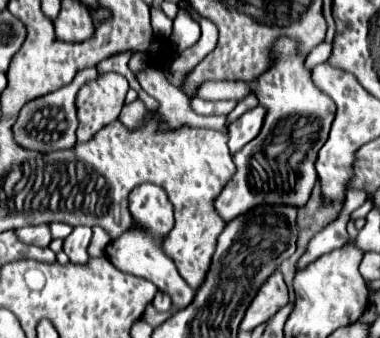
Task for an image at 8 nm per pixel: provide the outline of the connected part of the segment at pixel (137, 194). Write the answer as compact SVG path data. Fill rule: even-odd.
M151 183L137 185L133 189L133 193L129 195L129 213L133 217L133 227L127 233L123 233L119 239L115 239L107 245L107 249L105 249L107 259L119 271L135 275L135 277L143 277L143 279L151 281L159 291L169 293L173 299L175 311L187 307L193 301L195 291L189 289L185 279L179 275L173 259L169 259L161 249L165 235L169 235L169 231L173 229L173 205L169 203L167 193L163 189L157 189ZM139 273L145 273L145 275L139 275Z

